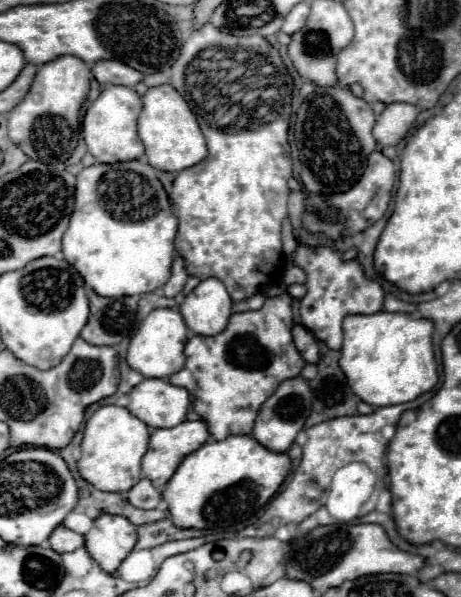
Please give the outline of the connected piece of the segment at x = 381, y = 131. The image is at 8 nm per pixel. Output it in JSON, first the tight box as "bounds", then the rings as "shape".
{"bounds":[374,103,418,147],"shape":[[[392,103],[388,105],[382,115],[378,117],[376,125],[374,125],[374,137],[382,147],[388,145],[398,145],[408,129],[412,127],[414,119],[418,115],[418,107],[410,105],[410,103]]]}

